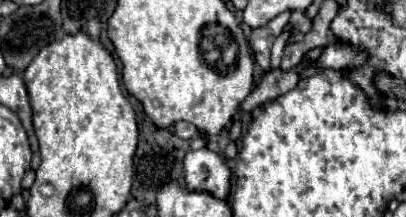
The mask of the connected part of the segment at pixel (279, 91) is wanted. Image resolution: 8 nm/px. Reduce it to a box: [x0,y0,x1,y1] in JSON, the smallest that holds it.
[240,46,324,112]

